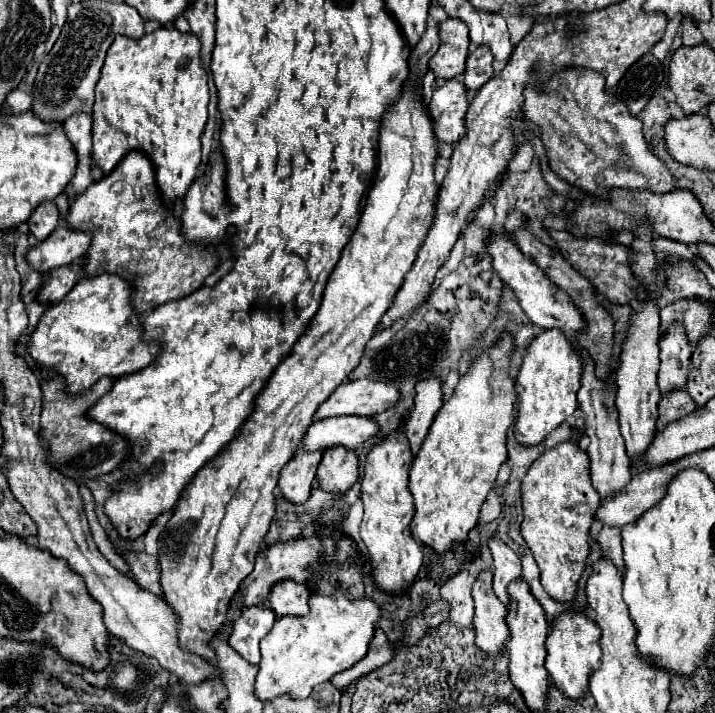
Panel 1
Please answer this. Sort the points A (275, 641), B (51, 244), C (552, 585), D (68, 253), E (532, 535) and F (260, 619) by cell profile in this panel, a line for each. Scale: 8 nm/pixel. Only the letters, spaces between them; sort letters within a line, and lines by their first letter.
A
B D
C E
F

